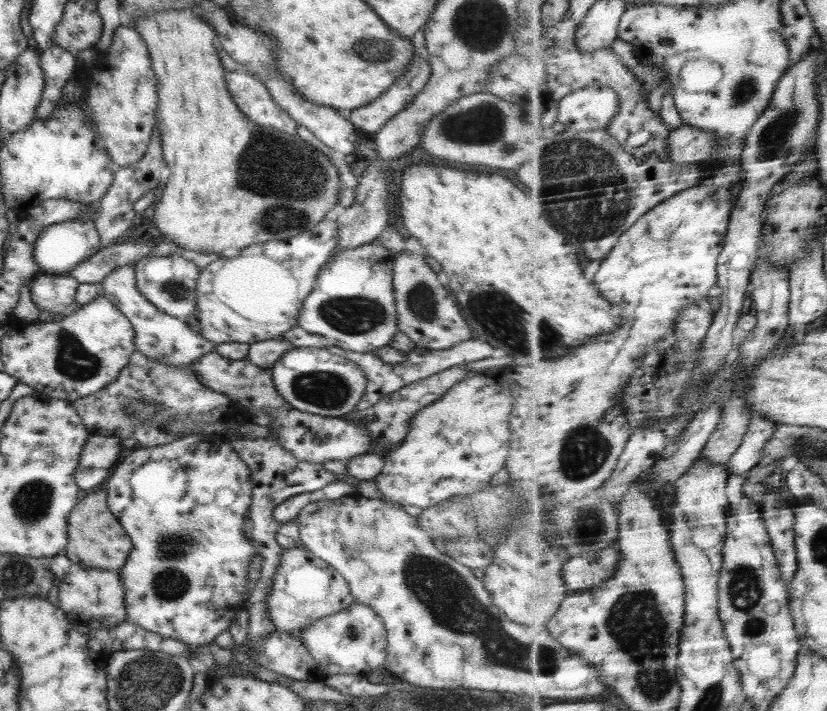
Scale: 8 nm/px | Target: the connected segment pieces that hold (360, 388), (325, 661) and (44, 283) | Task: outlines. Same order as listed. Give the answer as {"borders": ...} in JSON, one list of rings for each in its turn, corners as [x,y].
{"borders":[[[[293,347],[284,352],[270,369],[276,391],[293,408],[322,417],[350,415],[364,396],[368,377],[354,361],[328,352],[328,349]]],[[[356,600],[344,610],[306,625],[298,637],[312,654],[322,678],[330,674],[367,674],[380,669],[388,654],[388,632],[382,618]]],[[[38,272],[29,287],[32,302],[38,310],[46,309],[62,318],[76,305],[78,285],[79,282],[70,274],[52,275]]]]}

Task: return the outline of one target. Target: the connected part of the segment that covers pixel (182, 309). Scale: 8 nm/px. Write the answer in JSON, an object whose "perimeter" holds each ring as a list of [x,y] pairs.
{"perimeter":[[[178,253],[165,256],[152,254],[139,260],[133,267],[138,291],[157,309],[183,320],[196,312],[196,280],[200,276],[200,267],[194,261]]]}

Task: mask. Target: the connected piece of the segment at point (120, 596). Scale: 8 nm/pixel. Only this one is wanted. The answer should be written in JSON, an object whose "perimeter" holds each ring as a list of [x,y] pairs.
{"perimeter":[[[75,567],[60,578],[52,598],[80,635],[87,636],[92,630],[104,630],[128,621],[128,613],[124,605],[124,583],[120,581],[118,571]]]}

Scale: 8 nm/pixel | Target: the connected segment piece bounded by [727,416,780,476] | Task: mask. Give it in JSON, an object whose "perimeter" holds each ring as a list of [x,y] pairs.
{"perimeter":[[[753,418],[750,430],[744,439],[742,447],[738,453],[727,463],[728,476],[731,474],[739,474],[744,476],[746,472],[750,472],[754,466],[766,461],[766,446],[768,446],[770,438],[776,434],[778,424],[774,420],[768,418]]]}

